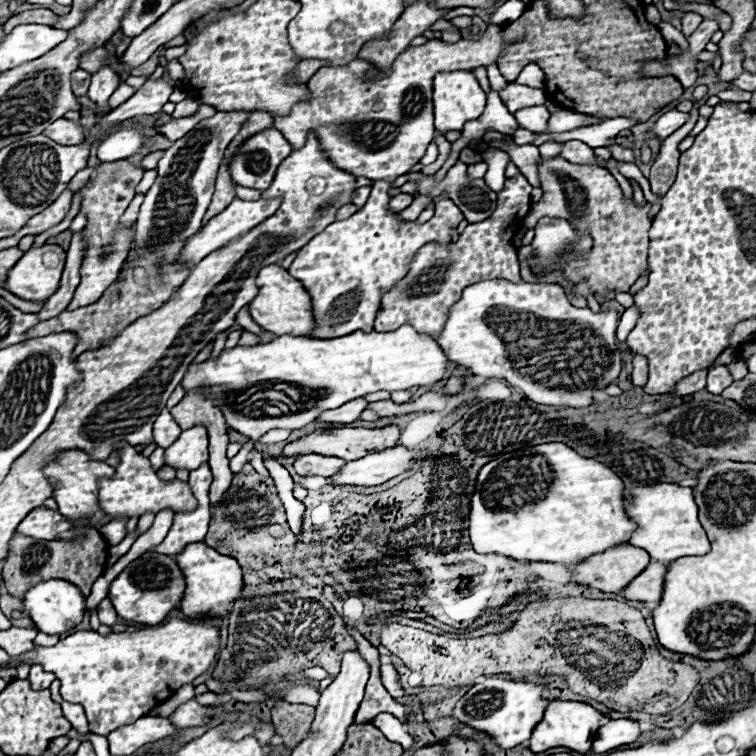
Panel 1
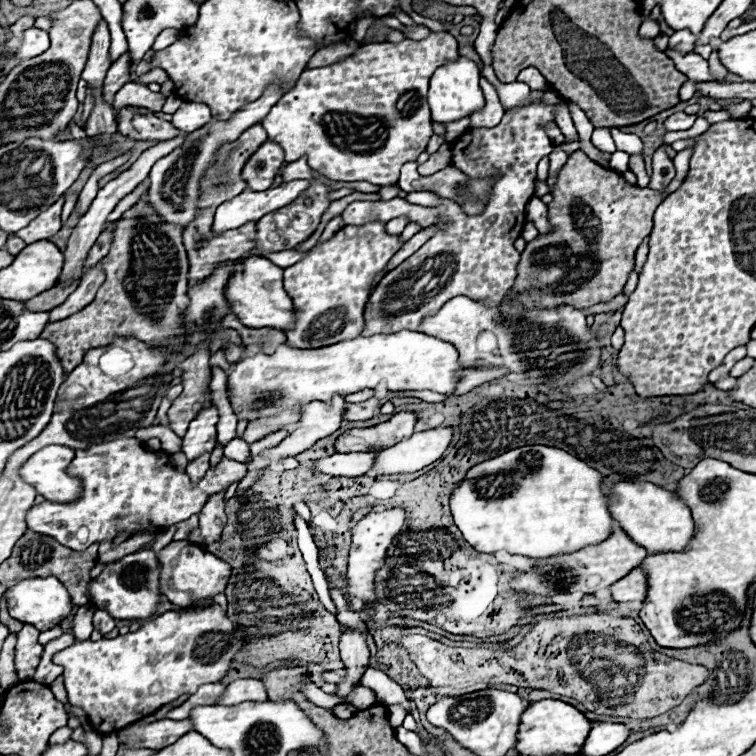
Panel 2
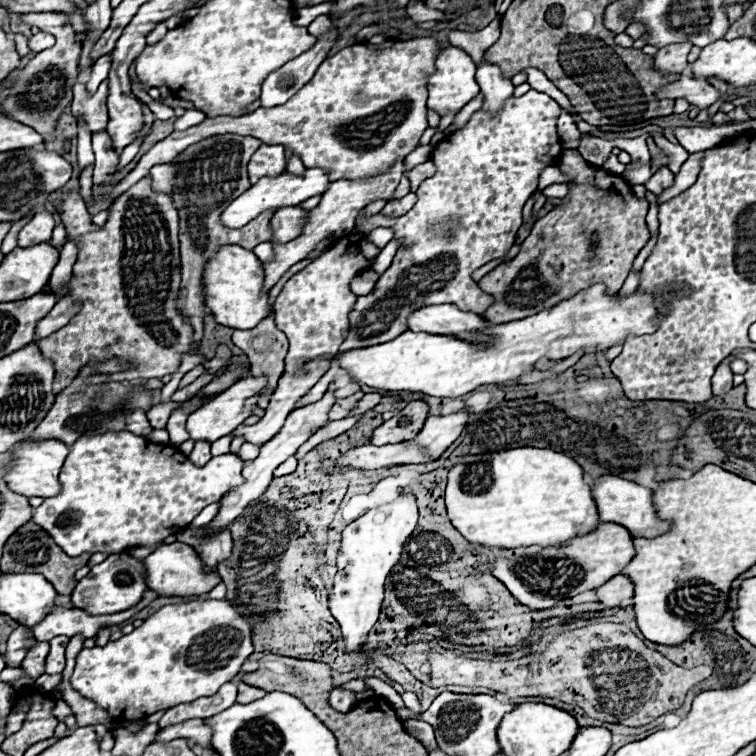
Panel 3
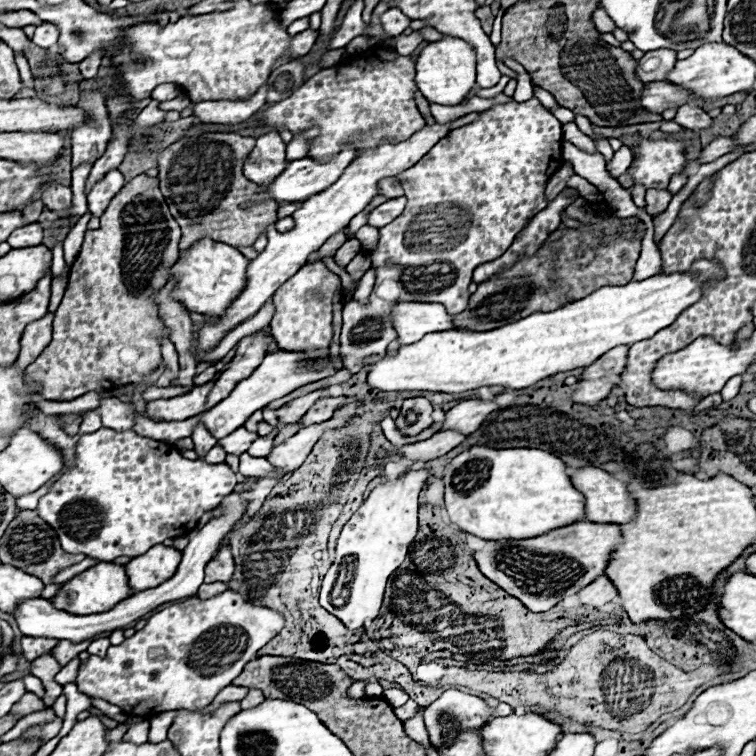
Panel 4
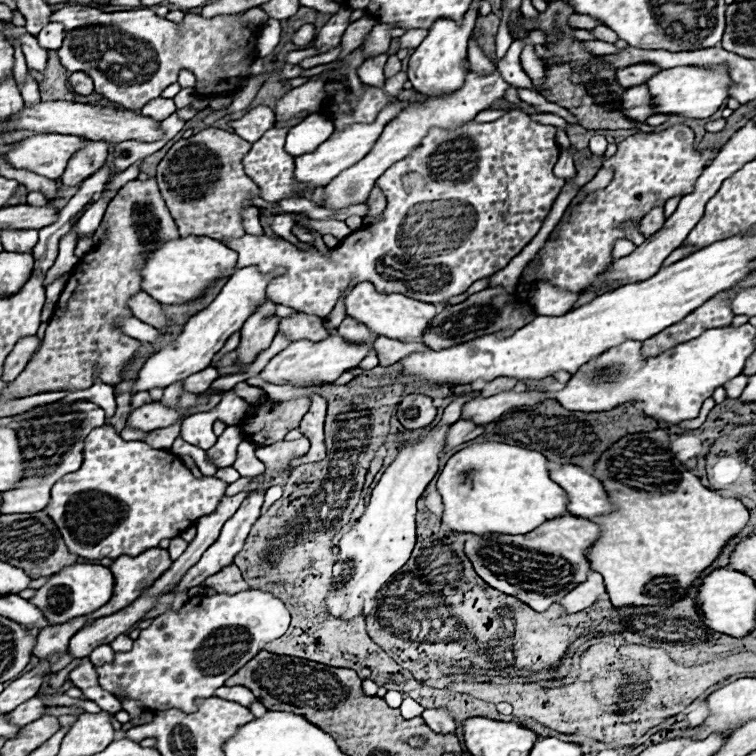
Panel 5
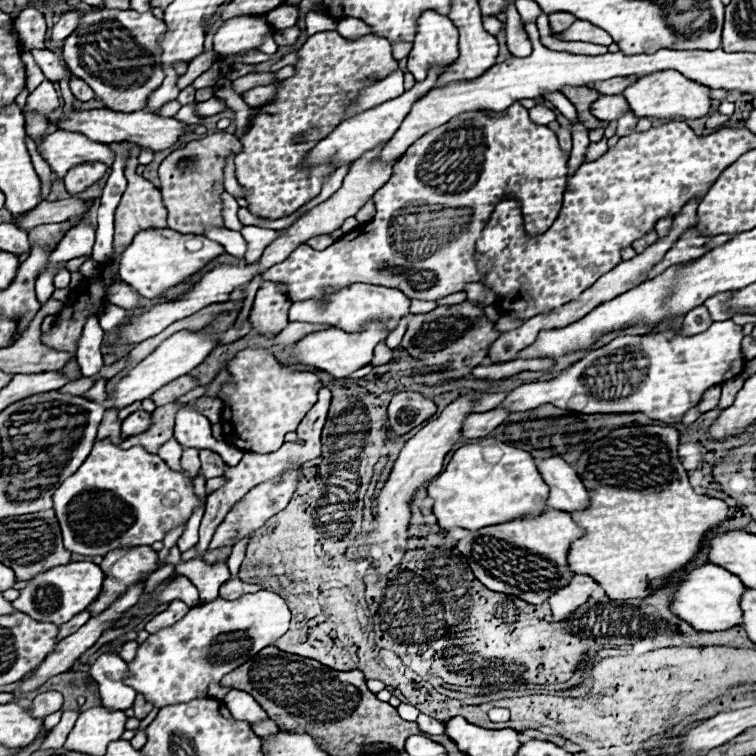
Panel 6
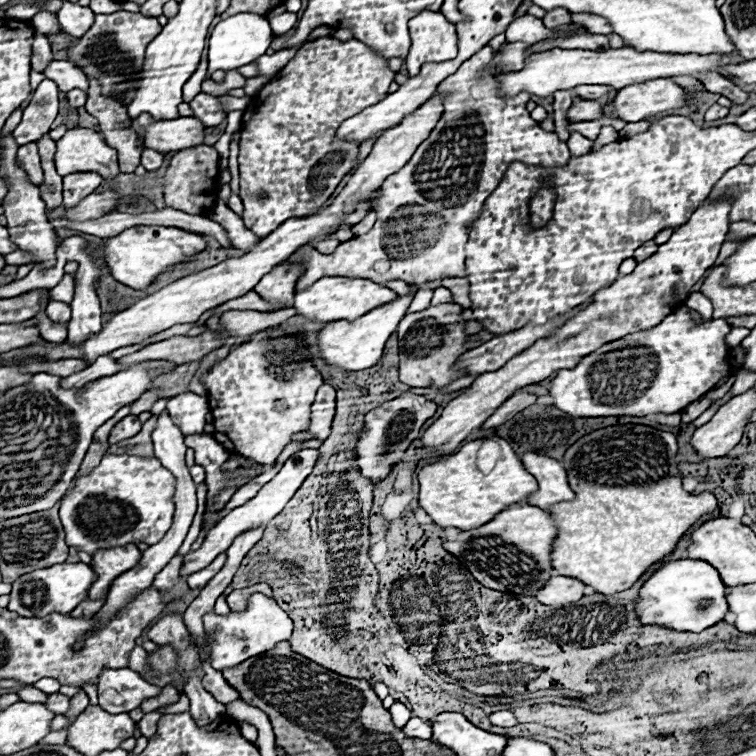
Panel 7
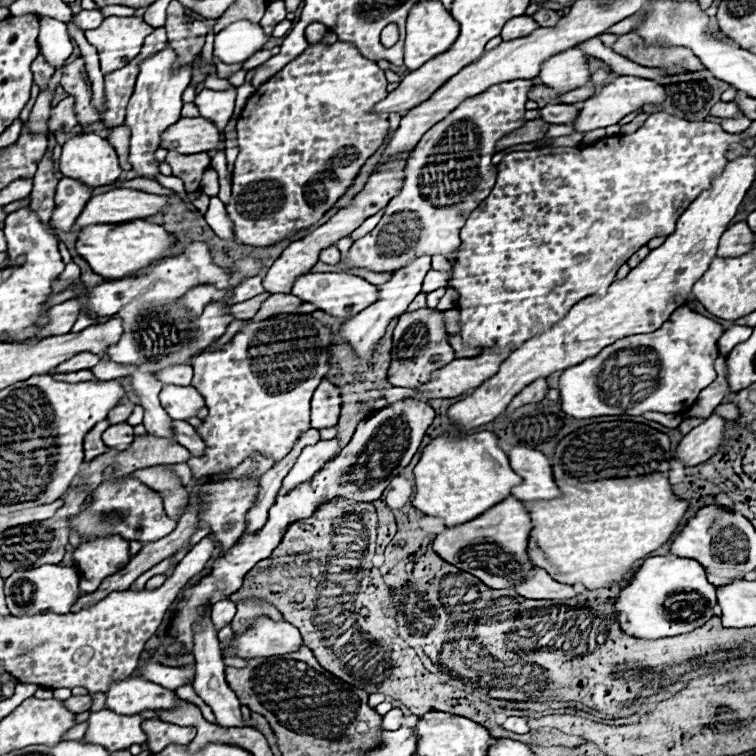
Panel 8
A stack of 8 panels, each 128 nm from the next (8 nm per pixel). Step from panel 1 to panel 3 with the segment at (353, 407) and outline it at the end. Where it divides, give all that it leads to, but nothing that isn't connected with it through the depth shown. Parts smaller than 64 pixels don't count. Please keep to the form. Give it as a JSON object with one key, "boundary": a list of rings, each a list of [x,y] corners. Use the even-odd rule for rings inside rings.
{"boundary":[[[330,386],[322,400],[318,400],[318,402],[314,402],[314,404],[308,404],[308,406],[302,406],[302,408],[296,408],[296,410],[290,412],[284,428],[282,428],[270,442],[266,442],[266,444],[260,448],[260,454],[258,454],[256,460],[252,460],[248,466],[244,466],[242,476],[246,478],[246,482],[244,482],[242,486],[234,488],[232,492],[228,492],[228,494],[222,496],[220,512],[218,512],[218,516],[216,516],[216,518],[212,520],[212,524],[210,524],[212,530],[230,526],[232,520],[244,510],[244,506],[248,506],[252,500],[256,500],[256,498],[262,496],[262,492],[264,492],[264,490],[268,488],[268,484],[270,484],[270,478],[272,478],[274,470],[276,470],[286,458],[294,456],[296,450],[298,450],[318,428],[322,428],[322,426],[328,422],[328,412],[330,412],[330,408],[334,406],[334,400],[336,400],[336,398],[334,398],[334,390],[336,390],[336,388]]]}

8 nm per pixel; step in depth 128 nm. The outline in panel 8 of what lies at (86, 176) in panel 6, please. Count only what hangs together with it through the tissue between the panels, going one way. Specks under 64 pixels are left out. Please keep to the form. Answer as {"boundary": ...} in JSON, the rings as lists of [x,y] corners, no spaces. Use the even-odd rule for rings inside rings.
{"boundary":[[[64,176],[56,190],[56,208],[50,226],[68,232],[76,224],[76,218],[84,210],[84,204],[90,200],[90,196],[92,196],[92,186]]]}

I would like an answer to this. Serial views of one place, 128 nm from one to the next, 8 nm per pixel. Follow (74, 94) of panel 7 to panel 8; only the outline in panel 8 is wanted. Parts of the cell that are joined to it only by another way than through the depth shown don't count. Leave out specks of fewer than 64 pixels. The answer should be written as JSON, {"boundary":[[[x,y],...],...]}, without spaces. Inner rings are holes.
{"boundary":[[[64,98],[58,106],[52,108],[50,118],[50,132],[70,132],[78,124],[76,112],[74,112],[74,98]]]}

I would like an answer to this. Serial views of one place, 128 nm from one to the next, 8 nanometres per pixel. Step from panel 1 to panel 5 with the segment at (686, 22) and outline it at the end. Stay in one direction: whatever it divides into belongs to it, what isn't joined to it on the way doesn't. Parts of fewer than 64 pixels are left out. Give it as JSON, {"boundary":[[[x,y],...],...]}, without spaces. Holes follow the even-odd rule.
{"boundary":[[[646,62],[646,64],[632,64],[632,66],[628,66],[628,68],[622,68],[622,70],[618,70],[616,76],[618,76],[620,86],[632,88],[632,86],[638,86],[638,84],[648,82],[658,70],[660,70],[660,68],[658,68],[656,64]]]}

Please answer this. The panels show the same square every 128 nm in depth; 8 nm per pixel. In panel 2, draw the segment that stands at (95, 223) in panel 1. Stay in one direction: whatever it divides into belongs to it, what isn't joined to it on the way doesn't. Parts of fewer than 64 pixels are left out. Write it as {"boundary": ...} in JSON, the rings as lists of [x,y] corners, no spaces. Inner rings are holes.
{"boundary":[[[100,262],[94,264],[94,266],[90,266],[88,272],[82,276],[78,288],[60,306],[56,306],[54,310],[50,310],[50,320],[62,320],[64,316],[80,312],[80,308],[88,306],[94,300],[100,284],[104,280],[106,280],[106,276],[104,276],[104,270],[100,268]]]}

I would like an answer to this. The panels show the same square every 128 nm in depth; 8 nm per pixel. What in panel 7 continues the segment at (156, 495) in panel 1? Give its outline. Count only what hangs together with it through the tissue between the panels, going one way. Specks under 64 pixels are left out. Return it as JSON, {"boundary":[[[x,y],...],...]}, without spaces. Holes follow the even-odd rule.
{"boundary":[[[106,454],[92,472],[74,478],[74,488],[68,490],[60,502],[60,520],[66,534],[66,544],[88,554],[94,554],[100,548],[116,548],[138,542],[152,546],[162,540],[162,536],[172,524],[174,516],[172,498],[174,498],[174,476],[156,458]]]}

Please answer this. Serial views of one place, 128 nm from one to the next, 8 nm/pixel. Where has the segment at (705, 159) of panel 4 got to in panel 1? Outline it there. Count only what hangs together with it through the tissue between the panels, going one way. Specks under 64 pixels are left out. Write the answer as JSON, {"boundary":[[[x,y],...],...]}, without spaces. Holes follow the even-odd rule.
{"boundary":[[[554,156],[554,158],[538,158],[536,162],[538,166],[538,178],[540,178],[540,188],[544,190],[544,196],[538,204],[532,206],[532,212],[540,212],[544,216],[554,216],[554,218],[566,218],[572,226],[576,226],[578,232],[588,232],[592,238],[594,238],[594,246],[590,250],[590,254],[586,258],[572,258],[568,256],[562,264],[546,270],[546,272],[552,272],[552,270],[564,270],[566,278],[574,284],[578,284],[576,292],[582,294],[582,296],[588,296],[590,292],[594,294],[604,294],[604,292],[626,292],[640,276],[648,276],[650,268],[648,268],[648,230],[650,230],[650,206],[652,204],[646,204],[644,208],[638,208],[632,200],[626,200],[624,202],[624,196],[622,196],[622,188],[618,186],[616,178],[606,170],[606,168],[600,168],[600,166],[584,166],[584,164],[572,164],[560,156]]]}

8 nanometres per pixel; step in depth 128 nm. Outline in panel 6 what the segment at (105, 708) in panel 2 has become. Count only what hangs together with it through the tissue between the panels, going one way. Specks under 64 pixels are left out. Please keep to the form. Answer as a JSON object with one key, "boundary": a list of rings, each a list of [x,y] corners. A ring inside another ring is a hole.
{"boundary":[[[270,590],[244,594],[236,600],[216,598],[188,610],[174,626],[160,628],[150,634],[128,662],[130,676],[124,678],[138,694],[144,694],[156,708],[188,702],[208,692],[212,682],[220,682],[228,672],[236,670],[248,658],[266,646],[272,646],[286,634],[290,610],[286,602]]]}

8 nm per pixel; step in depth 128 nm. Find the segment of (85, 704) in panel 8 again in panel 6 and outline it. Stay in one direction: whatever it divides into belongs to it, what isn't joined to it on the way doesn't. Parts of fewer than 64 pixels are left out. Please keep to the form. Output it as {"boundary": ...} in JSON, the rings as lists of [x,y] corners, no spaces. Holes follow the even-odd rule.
{"boundary":[[[44,692],[38,694],[30,706],[28,712],[32,714],[32,718],[46,718],[52,712],[58,712],[62,708],[62,694],[60,692]]]}

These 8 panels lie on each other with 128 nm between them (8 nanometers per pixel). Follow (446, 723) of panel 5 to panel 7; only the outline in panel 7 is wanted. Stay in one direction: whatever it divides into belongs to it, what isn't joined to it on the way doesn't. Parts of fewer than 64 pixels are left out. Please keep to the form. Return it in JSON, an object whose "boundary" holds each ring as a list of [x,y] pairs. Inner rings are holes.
{"boundary":[[[412,718],[404,726],[404,732],[406,732],[406,736],[414,736],[414,738],[430,738],[432,724],[428,720],[422,720],[422,718]]]}

